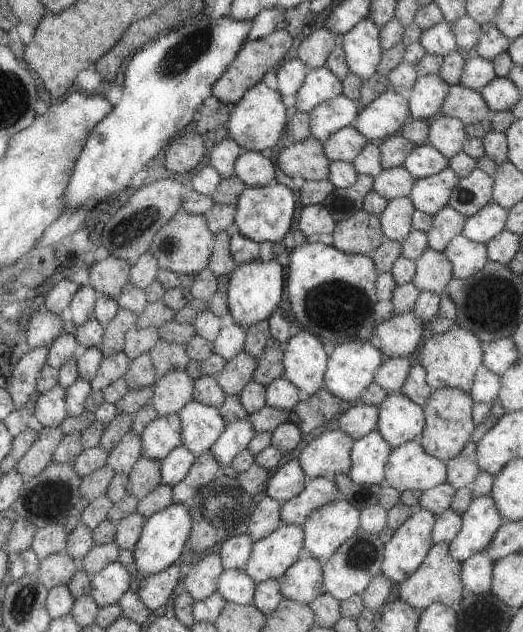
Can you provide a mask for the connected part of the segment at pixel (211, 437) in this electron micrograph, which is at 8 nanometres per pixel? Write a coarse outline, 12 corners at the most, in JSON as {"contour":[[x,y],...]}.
{"contour":[[193,399],[176,414],[180,444],[195,457],[226,426],[216,407]]}

